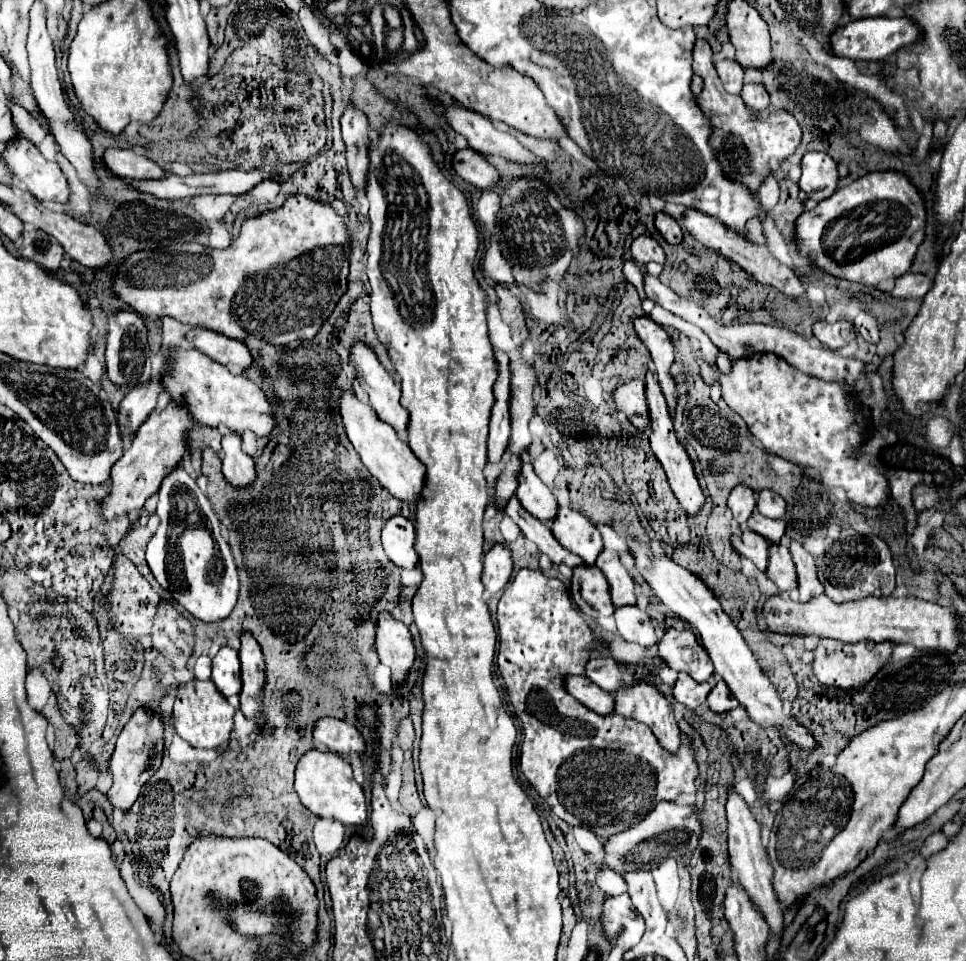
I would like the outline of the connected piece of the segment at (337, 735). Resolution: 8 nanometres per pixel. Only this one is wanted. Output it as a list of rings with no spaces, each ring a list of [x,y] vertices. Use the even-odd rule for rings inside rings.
[[[320,718],[314,726],[312,732],[314,740],[322,746],[326,746],[328,750],[336,752],[336,754],[346,754],[346,752],[364,752],[364,738],[360,736],[360,732],[348,724],[346,720],[340,718]]]

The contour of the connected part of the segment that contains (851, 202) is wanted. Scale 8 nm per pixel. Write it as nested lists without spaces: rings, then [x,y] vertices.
[[[872,172],[854,180],[850,186],[836,190],[830,198],[822,200],[816,206],[816,210],[802,212],[802,216],[796,220],[796,246],[800,250],[806,250],[806,254],[816,262],[820,270],[840,280],[846,278],[850,282],[876,286],[884,280],[898,278],[894,282],[894,288],[890,290],[890,296],[914,300],[914,298],[922,298],[932,286],[932,282],[926,276],[908,272],[916,248],[924,240],[924,220],[926,220],[926,212],[924,212],[922,198],[904,174]]]

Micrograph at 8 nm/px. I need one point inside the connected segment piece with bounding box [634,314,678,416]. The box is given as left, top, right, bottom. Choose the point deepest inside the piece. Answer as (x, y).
(654, 337)

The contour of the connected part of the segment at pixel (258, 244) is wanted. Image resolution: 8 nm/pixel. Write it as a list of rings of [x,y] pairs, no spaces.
[[[290,196],[282,208],[278,208],[274,212],[264,212],[258,218],[246,220],[242,224],[240,236],[226,250],[212,250],[212,248],[206,250],[206,246],[202,246],[202,244],[182,242],[182,244],[176,244],[172,248],[166,248],[166,250],[138,250],[138,252],[134,252],[122,264],[118,264],[118,272],[114,272],[114,276],[112,276],[112,290],[118,294],[118,298],[122,302],[126,302],[130,306],[130,310],[136,310],[142,316],[156,316],[156,318],[170,316],[170,318],[186,324],[186,326],[204,326],[208,330],[216,330],[216,332],[230,336],[230,338],[236,338],[236,340],[244,340],[248,334],[254,334],[254,336],[258,336],[270,344],[288,344],[294,340],[314,338],[318,334],[318,330],[322,328],[322,324],[326,322],[326,318],[332,314],[340,296],[346,292],[348,252],[350,252],[350,244],[348,244],[348,234],[346,234],[344,222],[340,220],[340,216],[330,206],[320,204],[316,200],[310,200],[306,196]]]

